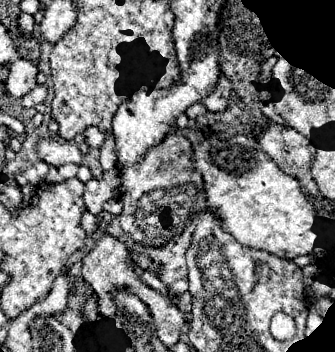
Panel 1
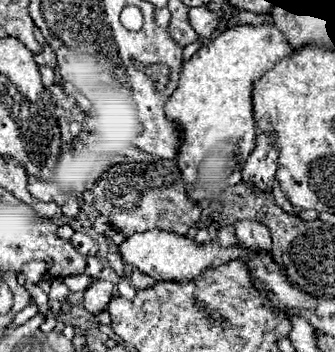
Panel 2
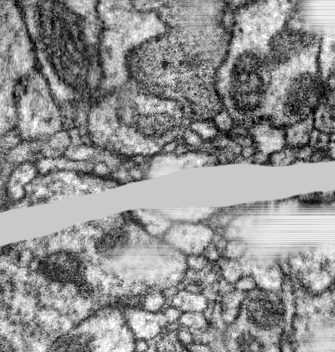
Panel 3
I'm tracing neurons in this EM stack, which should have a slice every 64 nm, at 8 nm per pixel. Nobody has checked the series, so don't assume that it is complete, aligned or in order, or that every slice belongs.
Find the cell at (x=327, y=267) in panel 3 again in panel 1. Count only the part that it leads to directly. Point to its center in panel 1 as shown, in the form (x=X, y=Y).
(x=37, y=242)

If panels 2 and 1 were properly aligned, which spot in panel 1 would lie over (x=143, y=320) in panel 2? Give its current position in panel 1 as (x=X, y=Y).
(x=75, y=103)

